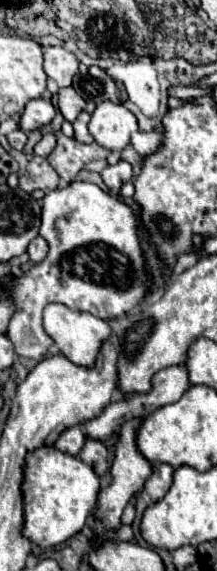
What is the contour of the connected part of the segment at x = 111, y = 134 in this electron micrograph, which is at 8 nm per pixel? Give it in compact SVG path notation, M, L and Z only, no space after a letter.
M102 101L90 119L90 135L108 151L122 151L130 143L130 135L138 131L138 121L122 103Z

